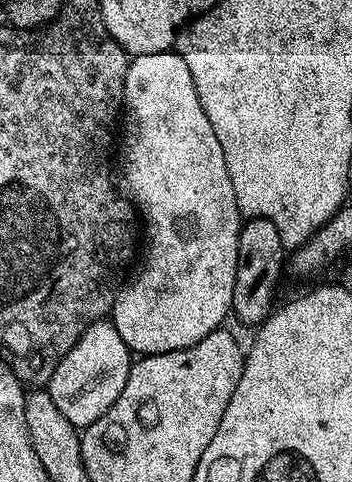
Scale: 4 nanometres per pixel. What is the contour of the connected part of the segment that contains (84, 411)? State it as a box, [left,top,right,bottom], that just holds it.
[47,325,131,427]

